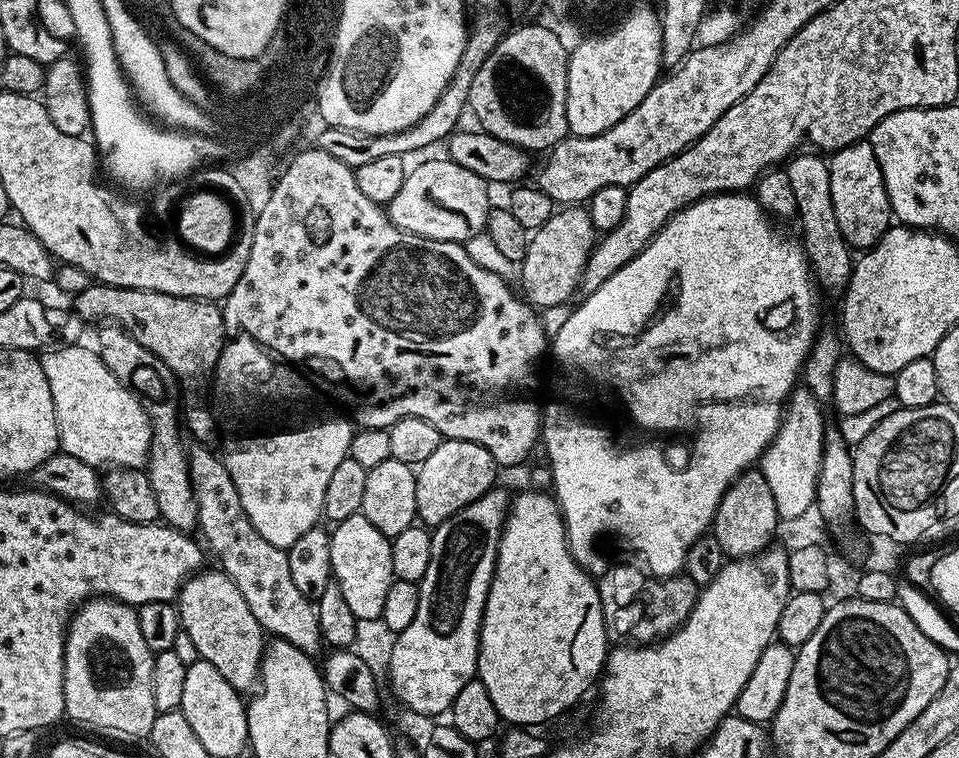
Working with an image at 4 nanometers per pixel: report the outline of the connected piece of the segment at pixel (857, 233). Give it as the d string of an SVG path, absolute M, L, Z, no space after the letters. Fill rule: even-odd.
M863 140L840 148L831 155L829 168L831 197L843 238L853 249L867 250L880 240L882 234L887 232L892 224L885 180L882 178L881 167L874 158L872 144Z

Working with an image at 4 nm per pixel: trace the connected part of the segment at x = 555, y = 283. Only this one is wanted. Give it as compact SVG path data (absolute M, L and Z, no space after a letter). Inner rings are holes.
M564 206L553 211L550 222L546 222L542 227L535 229L531 233L528 249L523 260L519 261L519 287L524 287L522 296L527 303L537 309L556 308L559 304L564 304L573 295L577 295L580 287L580 279L586 270L586 262L592 253L592 247L596 245L598 233L596 227L590 222L590 214L584 206Z

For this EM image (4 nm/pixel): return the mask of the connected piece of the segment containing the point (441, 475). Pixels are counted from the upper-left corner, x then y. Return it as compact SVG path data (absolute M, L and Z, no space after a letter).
M441 439L438 450L426 458L415 469L416 514L419 523L424 526L435 526L446 522L458 510L470 506L482 494L486 494L497 483L496 472L498 465L496 459L486 450L486 446L478 446L478 442L462 442L461 440Z

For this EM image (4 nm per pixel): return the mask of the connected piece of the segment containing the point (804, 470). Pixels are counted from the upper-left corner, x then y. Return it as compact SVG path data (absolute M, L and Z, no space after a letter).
M803 386L792 389L788 396L788 402L784 405L784 415L780 417L780 428L776 431L776 437L766 446L764 453L758 461L758 471L766 478L770 486L770 494L774 494L774 506L777 517L784 520L800 520L809 511L813 511L816 502L816 487L818 486L818 470L822 466L822 454L824 453L824 412L821 401L816 399L813 392Z

